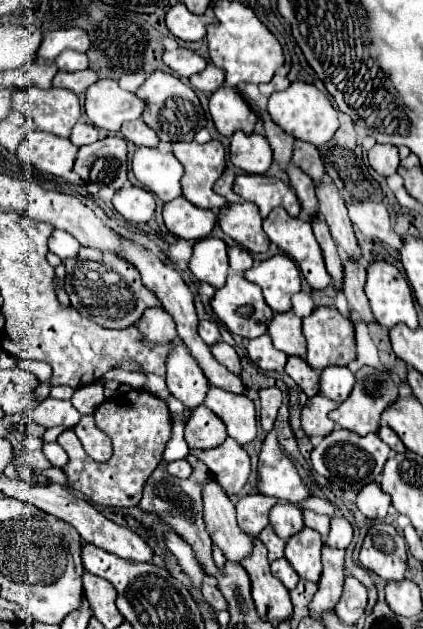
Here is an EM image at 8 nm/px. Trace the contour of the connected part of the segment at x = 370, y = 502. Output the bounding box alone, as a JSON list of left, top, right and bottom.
[357,483,391,519]

